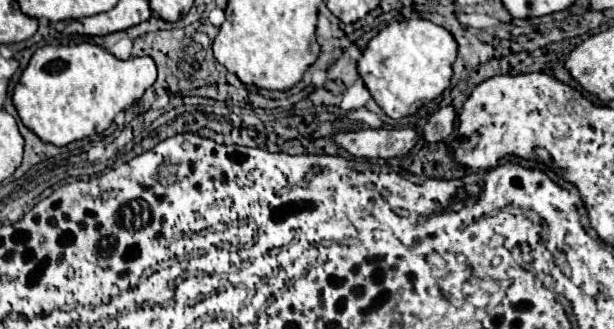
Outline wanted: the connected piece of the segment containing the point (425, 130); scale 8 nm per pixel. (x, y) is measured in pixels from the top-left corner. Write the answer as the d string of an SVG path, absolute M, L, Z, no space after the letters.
M442 107L436 113L430 115L430 119L426 121L426 125L422 127L422 141L426 143L436 143L446 139L452 131L454 131L454 109L452 107Z

